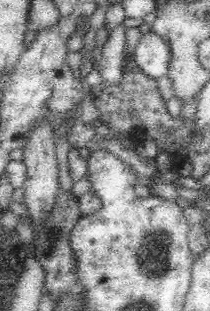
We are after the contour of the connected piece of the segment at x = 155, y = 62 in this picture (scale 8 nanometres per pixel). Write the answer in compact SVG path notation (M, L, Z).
M153 32L141 37L138 46L133 52L134 62L152 79L166 76L170 61L170 47L162 37Z

